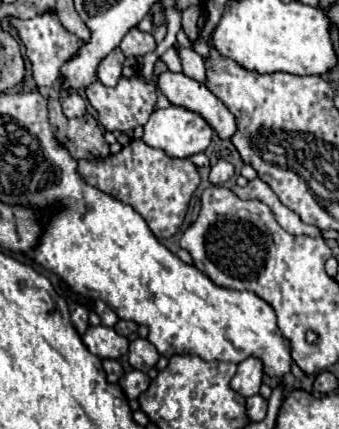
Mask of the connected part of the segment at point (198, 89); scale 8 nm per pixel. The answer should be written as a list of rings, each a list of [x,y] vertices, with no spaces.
[[[165,72],[161,74],[159,88],[175,106],[183,106],[203,116],[219,138],[231,138],[235,134],[235,116],[205,84],[197,84],[197,80],[187,78],[185,74]]]

